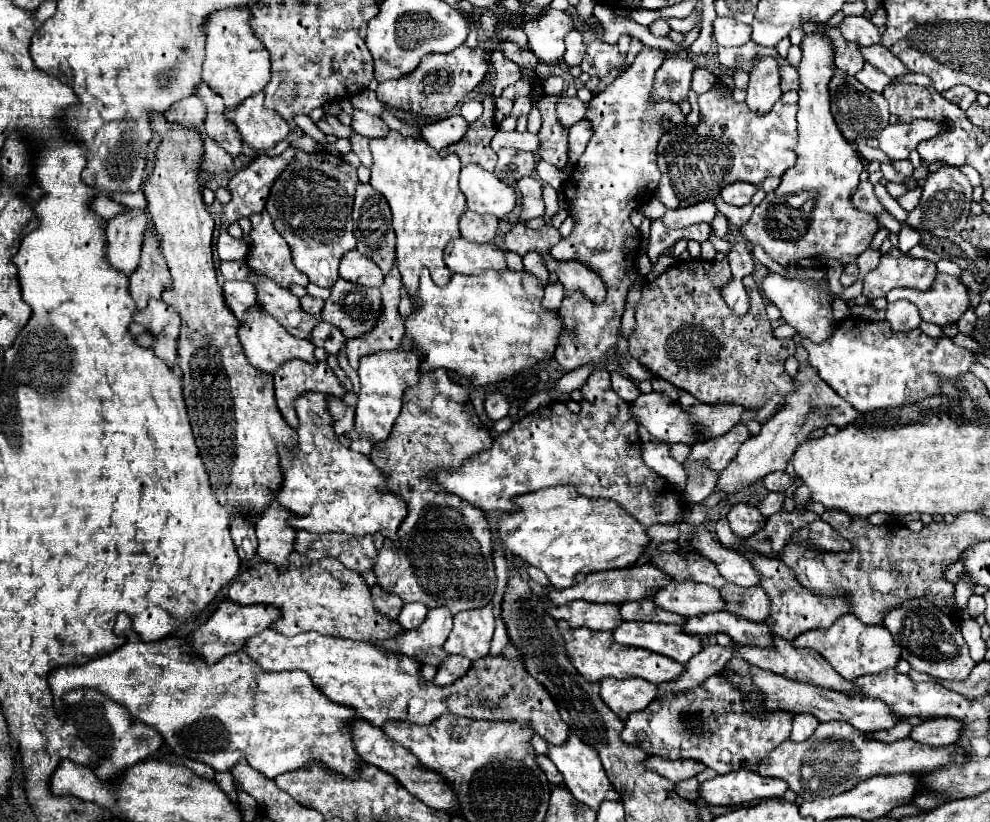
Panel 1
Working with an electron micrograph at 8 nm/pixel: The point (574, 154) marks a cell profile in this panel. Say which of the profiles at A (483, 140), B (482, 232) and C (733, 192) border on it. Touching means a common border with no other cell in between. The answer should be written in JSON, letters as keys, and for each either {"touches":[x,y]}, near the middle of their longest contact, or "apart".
{"A":"apart","B":"apart","C":"apart"}

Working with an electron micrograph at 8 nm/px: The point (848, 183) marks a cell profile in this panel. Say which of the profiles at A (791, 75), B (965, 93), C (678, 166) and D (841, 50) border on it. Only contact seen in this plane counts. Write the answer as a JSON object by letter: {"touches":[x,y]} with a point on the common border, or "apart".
{"A":{"touches":[798,78]},"B":"apart","C":{"touches":[796,144]},"D":{"touches":[831,46]}}

